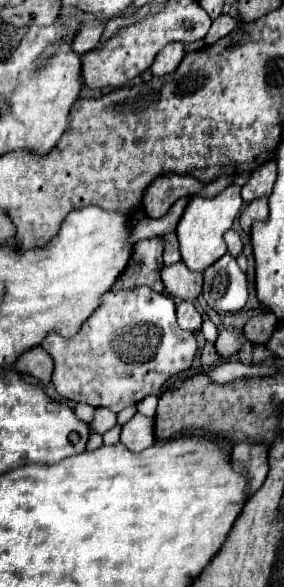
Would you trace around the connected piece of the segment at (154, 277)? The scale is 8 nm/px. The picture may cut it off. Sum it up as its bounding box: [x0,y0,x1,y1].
[112,237,164,293]

